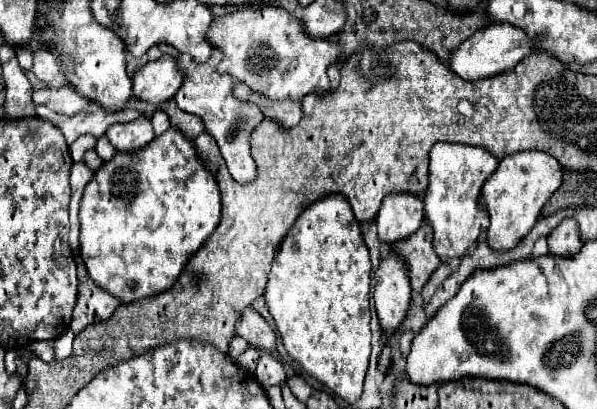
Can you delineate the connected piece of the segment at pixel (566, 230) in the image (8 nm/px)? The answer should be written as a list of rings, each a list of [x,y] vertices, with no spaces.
[[[573,218],[563,220],[557,228],[551,230],[547,236],[549,242],[549,254],[559,256],[559,258],[571,258],[581,250],[581,240],[579,240],[579,228]]]

